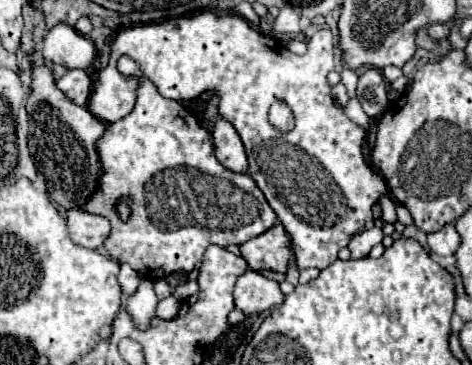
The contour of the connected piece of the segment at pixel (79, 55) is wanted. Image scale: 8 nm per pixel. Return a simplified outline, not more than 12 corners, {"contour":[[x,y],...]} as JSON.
{"contour":[[66,22],[42,40],[46,60],[90,68],[96,46]]}

